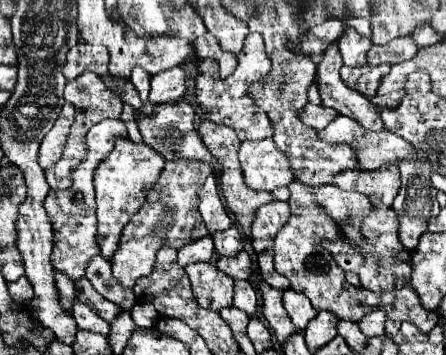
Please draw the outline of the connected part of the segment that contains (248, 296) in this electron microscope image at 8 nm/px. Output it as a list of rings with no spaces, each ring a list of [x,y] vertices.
[[[235,281],[235,295],[233,295],[233,307],[249,313],[251,317],[257,315],[257,293],[249,281]]]

